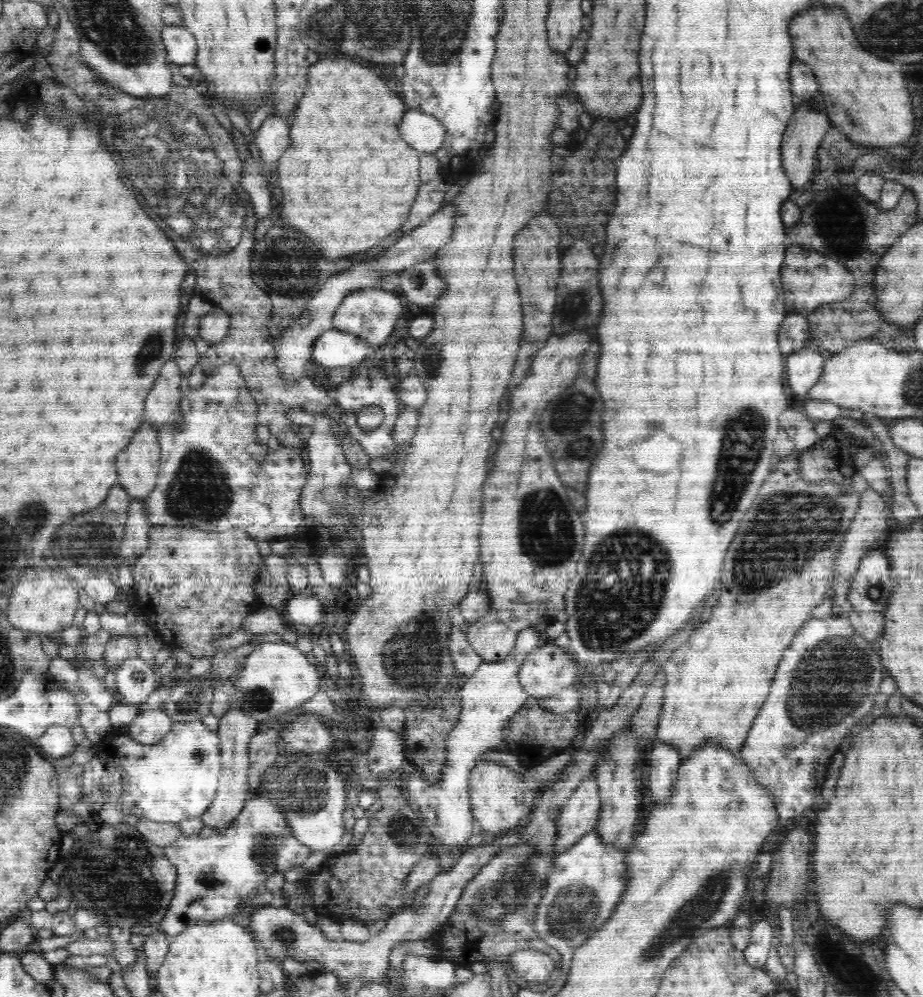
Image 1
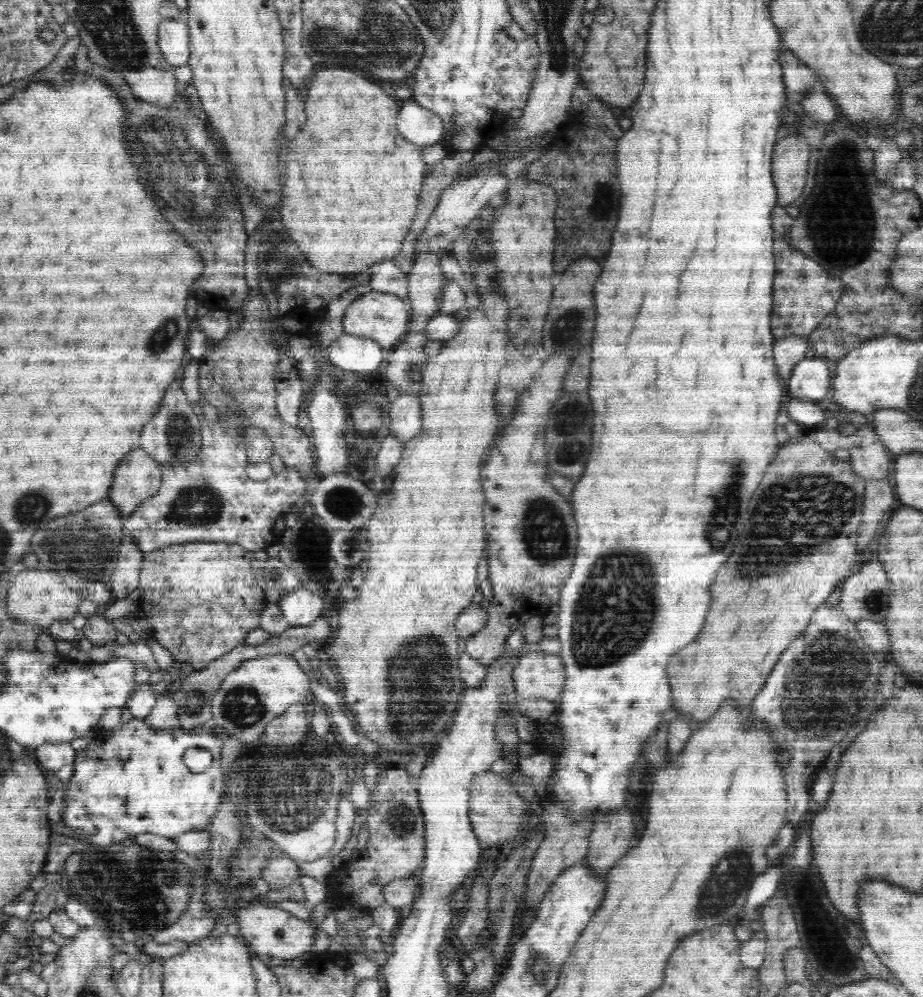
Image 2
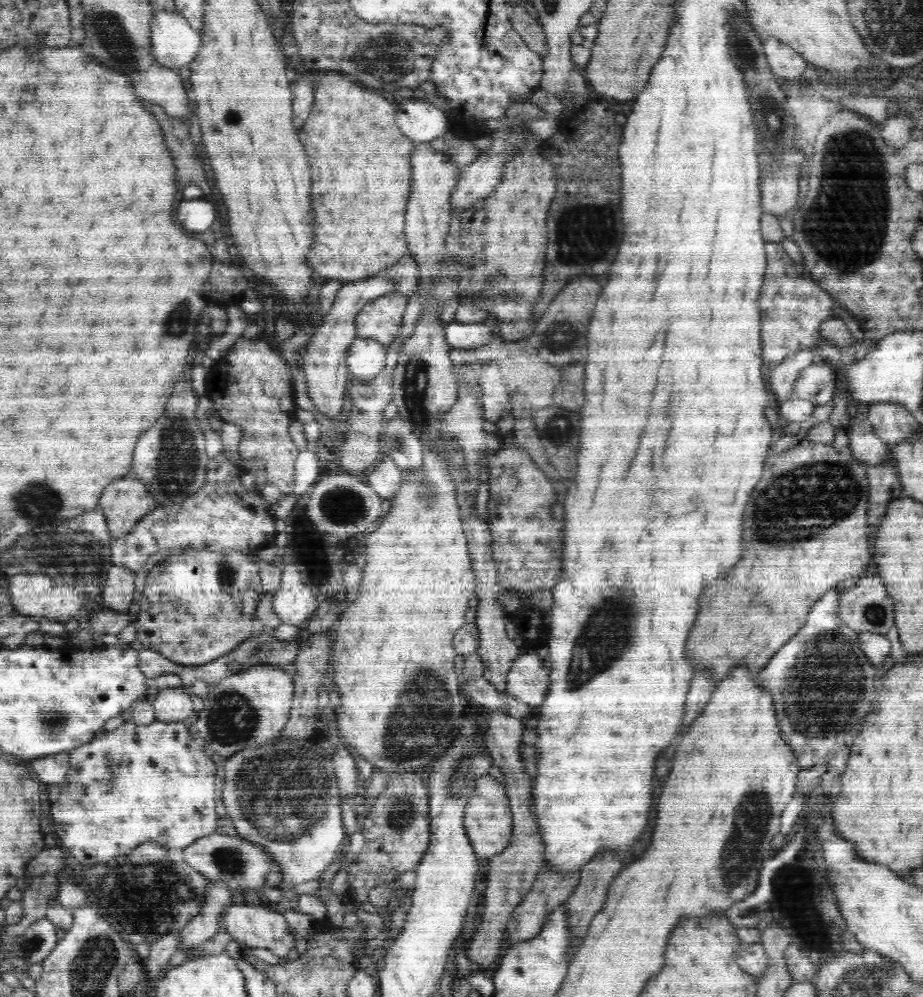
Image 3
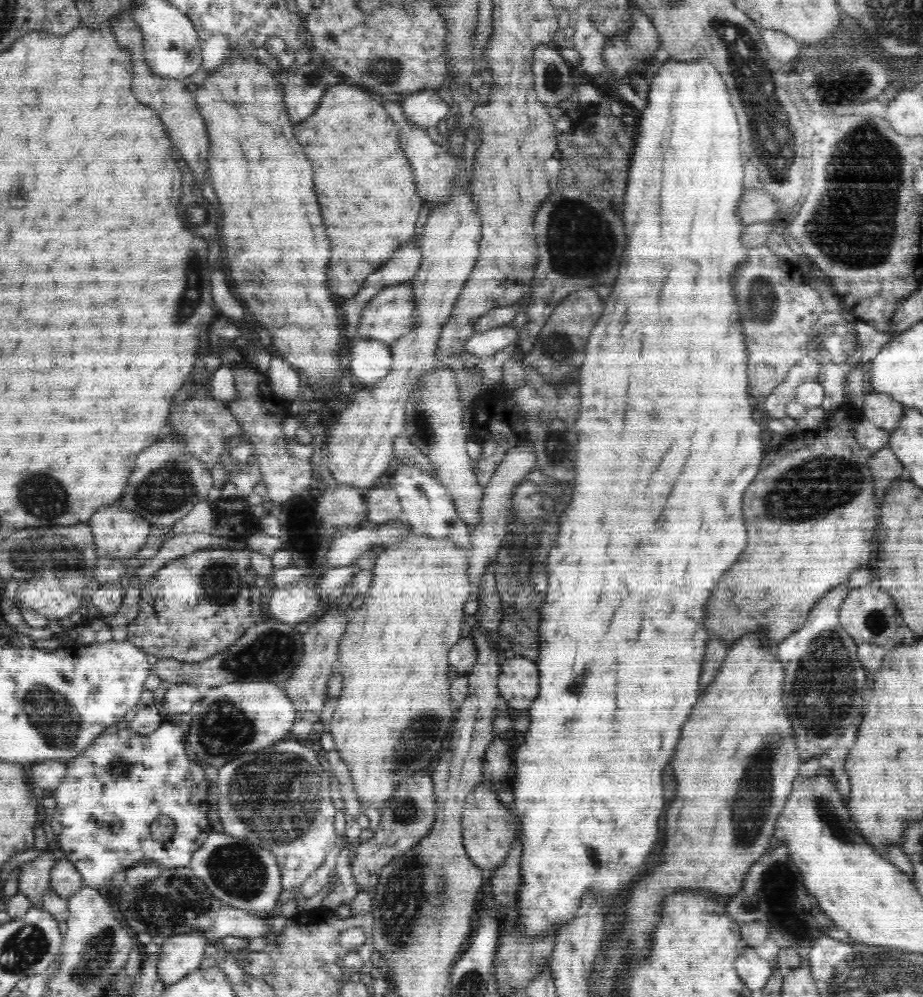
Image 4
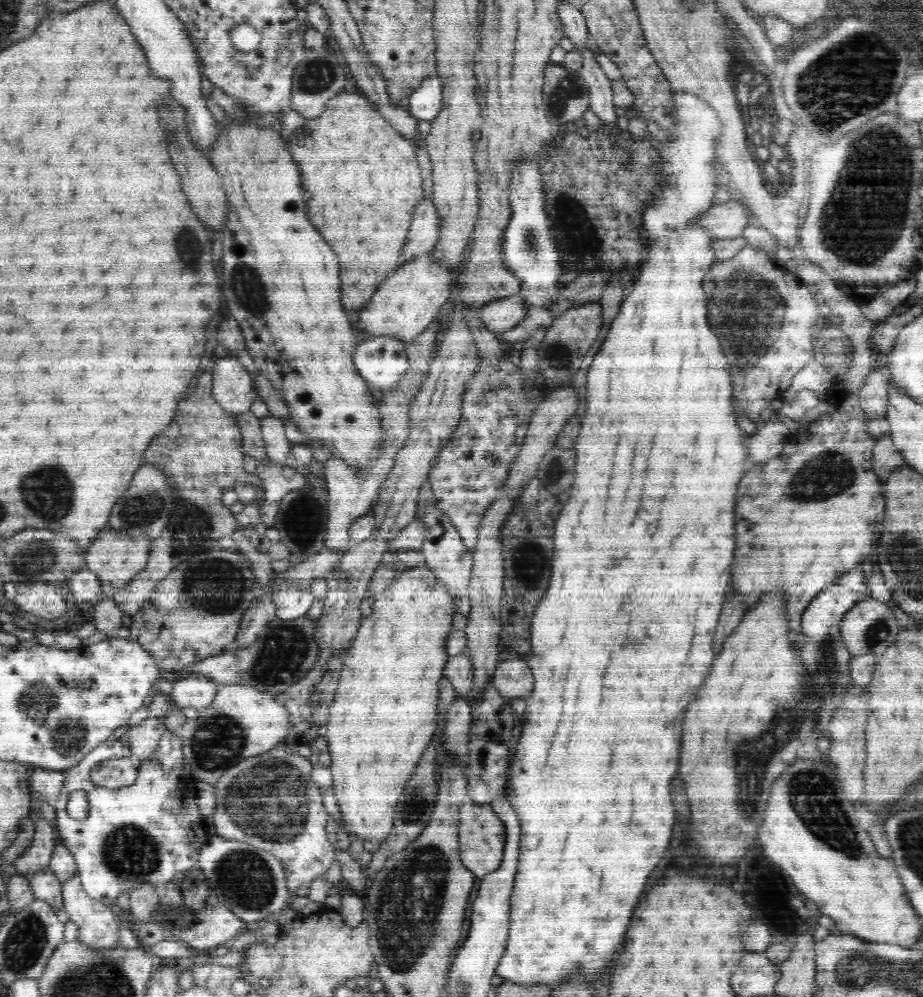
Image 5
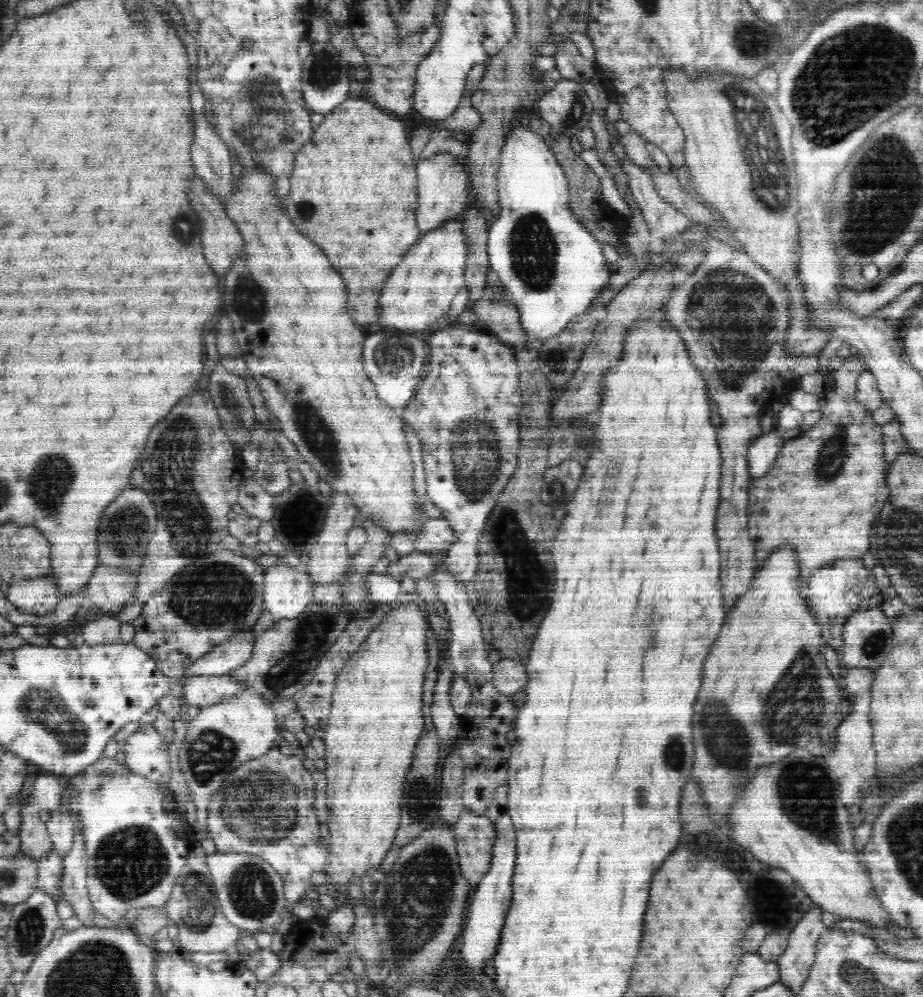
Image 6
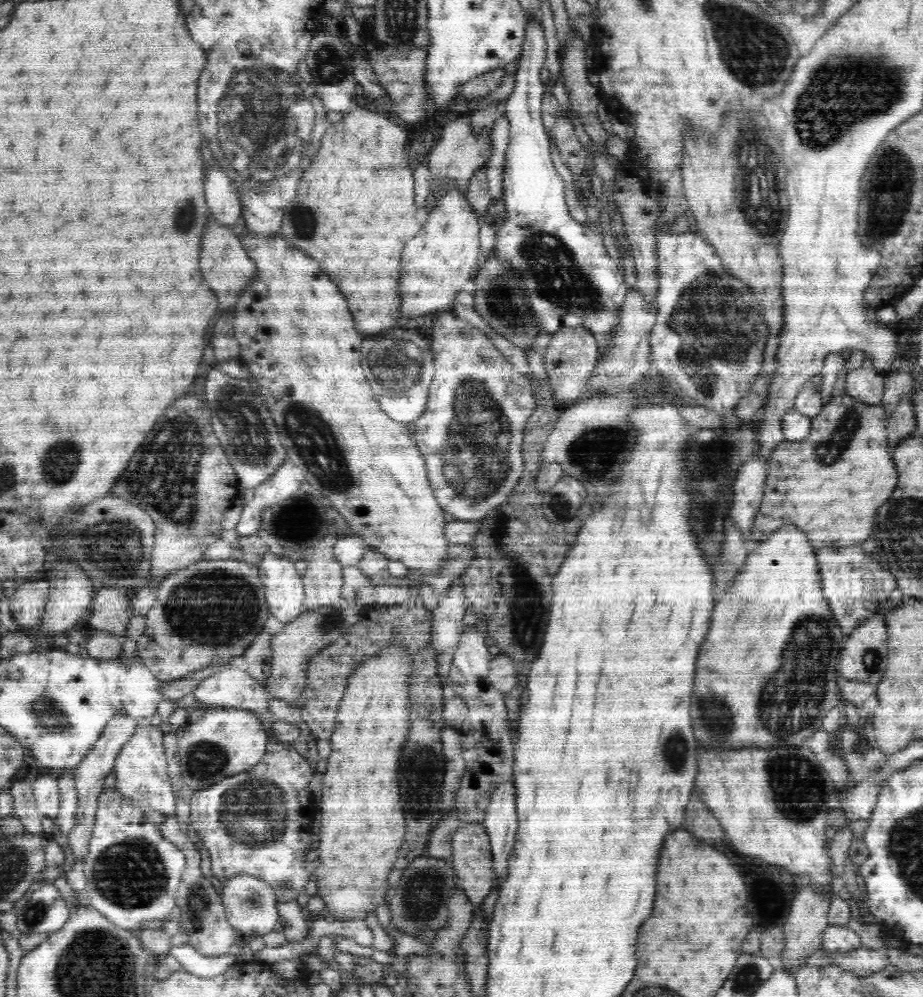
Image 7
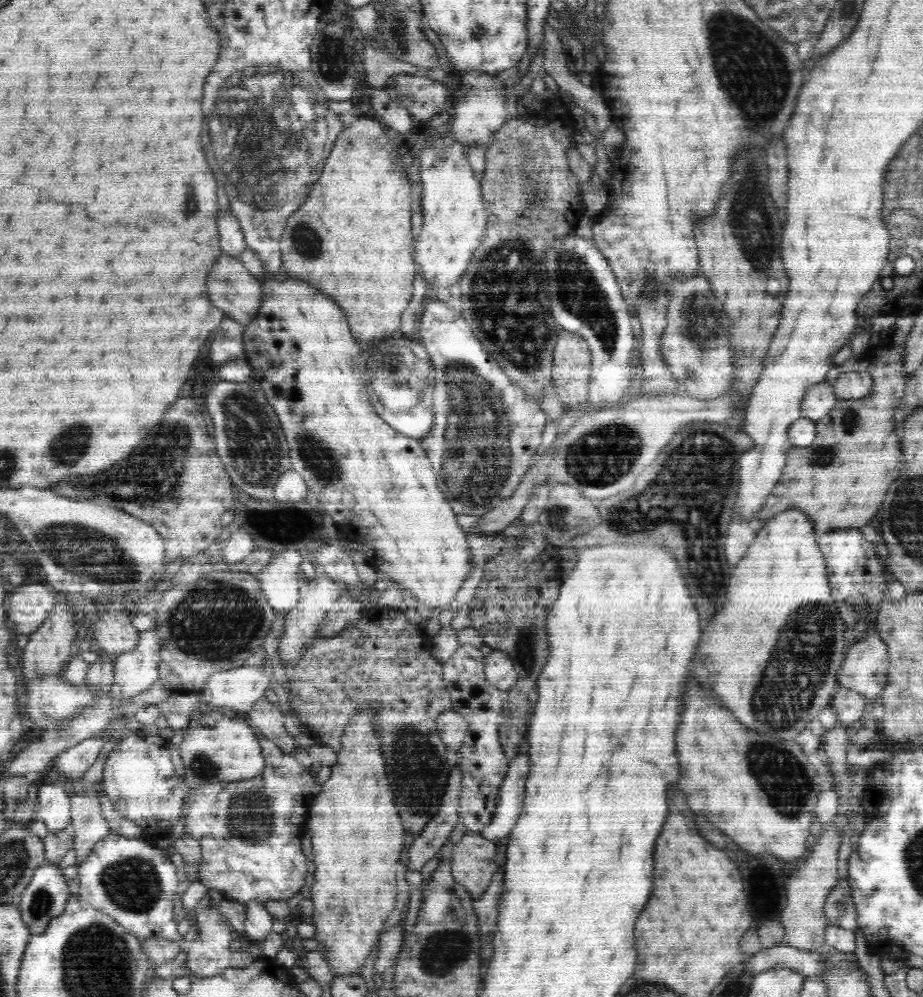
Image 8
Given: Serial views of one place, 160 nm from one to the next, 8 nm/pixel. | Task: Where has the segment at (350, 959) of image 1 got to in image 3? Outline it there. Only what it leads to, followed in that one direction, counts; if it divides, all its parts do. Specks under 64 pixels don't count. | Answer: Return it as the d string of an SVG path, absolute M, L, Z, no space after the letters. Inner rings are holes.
M236 900L221 914L222 922L226 925L226 933L239 943L245 943L252 949L267 948L273 954L284 958L284 954L294 946L294 936L290 934L290 927L286 924L285 917L278 912L264 908L264 903L250 903Z

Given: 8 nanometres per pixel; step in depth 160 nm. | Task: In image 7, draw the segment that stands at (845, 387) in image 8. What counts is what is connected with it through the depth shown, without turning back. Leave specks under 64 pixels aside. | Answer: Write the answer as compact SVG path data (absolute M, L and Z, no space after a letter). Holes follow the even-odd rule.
M858 367L848 369L846 376L846 395L855 397L868 406L878 406L883 402L885 392L884 377L878 376L876 370Z

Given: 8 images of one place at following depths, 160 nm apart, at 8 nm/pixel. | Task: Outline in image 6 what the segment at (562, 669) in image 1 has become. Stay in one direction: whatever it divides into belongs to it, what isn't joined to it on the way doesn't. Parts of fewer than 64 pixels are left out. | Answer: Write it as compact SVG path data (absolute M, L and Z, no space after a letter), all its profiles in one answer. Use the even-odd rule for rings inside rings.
M500 659L493 664L493 683L502 694L512 697L525 688L527 682L526 668L519 661Z

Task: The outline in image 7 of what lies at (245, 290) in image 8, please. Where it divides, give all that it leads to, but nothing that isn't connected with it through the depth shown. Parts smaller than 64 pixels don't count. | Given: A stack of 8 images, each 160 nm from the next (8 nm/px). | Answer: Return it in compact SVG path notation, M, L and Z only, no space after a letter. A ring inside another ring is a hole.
M215 216L208 218L206 232L202 236L202 260L200 260L202 276L208 282L208 286L216 292L216 298L220 302L220 308L232 312L236 308L236 298L244 290L248 282L252 280L256 272L256 263L248 256L248 251L243 247L243 241L236 236L232 228L219 224Z

